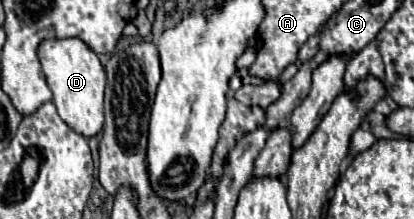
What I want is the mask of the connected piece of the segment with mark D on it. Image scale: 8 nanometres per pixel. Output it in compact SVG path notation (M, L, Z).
M53 38L43 40L37 48L37 56L53 92L53 104L59 116L79 134L95 136L103 126L103 90L105 70L97 54L79 38Z

